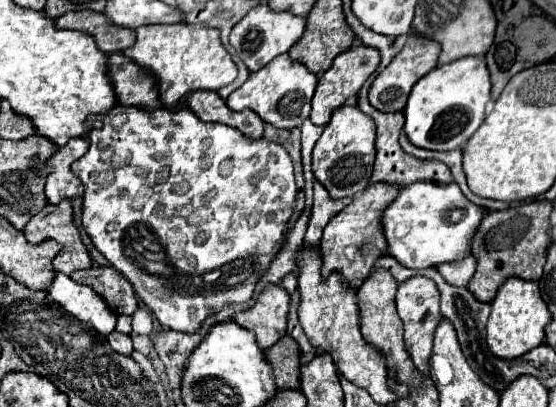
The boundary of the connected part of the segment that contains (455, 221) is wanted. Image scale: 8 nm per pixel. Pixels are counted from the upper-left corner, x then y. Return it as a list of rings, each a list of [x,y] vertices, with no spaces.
[[[416,182],[400,190],[398,198],[386,208],[382,224],[390,254],[396,260],[406,268],[426,268],[470,256],[470,242],[482,218],[484,210],[470,202],[456,182]]]

